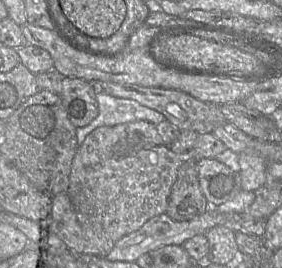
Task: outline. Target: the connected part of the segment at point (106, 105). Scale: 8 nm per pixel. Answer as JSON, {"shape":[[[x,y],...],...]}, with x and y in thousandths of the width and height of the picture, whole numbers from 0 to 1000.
{"shape":[[[344,336],[351,429],[312,466],[273,478],[273,534],[284,545],[305,511],[358,470],[404,470],[479,451],[525,451],[560,466],[589,440],[567,418],[500,392],[479,373],[397,358]]]}

